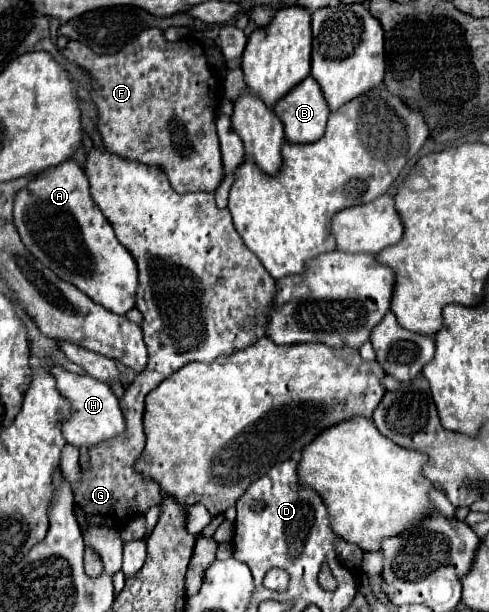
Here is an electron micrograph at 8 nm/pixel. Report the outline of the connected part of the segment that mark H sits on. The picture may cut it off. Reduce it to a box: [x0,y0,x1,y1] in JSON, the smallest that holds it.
[52,367,126,449]

